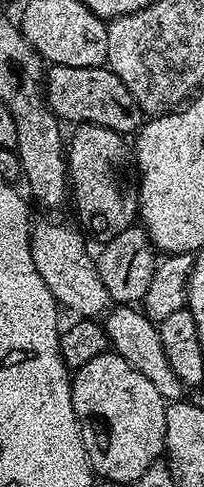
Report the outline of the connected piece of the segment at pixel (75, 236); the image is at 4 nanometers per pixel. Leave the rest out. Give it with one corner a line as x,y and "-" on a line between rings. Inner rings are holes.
40,223
37,227
35,224
30,231
28,248
37,273
42,277
42,281
46,281
46,289
50,289
57,304
61,308
69,307
70,310
77,311
77,316
96,317
96,314
99,316
109,310
108,290
96,273
95,262
90,255
88,259
84,252
85,236
73,227
67,227
64,223

